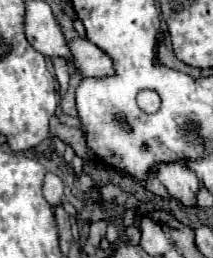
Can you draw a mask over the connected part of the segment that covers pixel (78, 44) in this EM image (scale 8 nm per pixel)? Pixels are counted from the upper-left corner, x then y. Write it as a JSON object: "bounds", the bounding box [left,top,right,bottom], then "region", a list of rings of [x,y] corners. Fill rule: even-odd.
{"bounds":[68,39,114,77],"region":[[[74,39],[68,41],[70,53],[72,53],[72,65],[82,77],[106,77],[114,75],[110,57],[100,51],[94,43],[88,39]]]}

